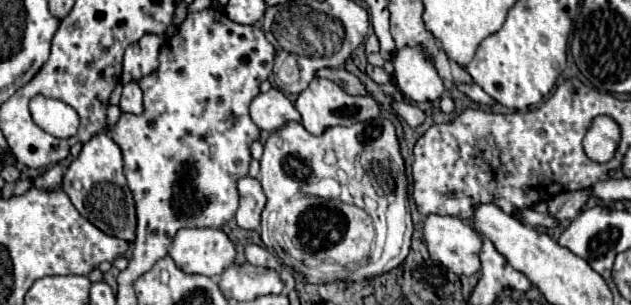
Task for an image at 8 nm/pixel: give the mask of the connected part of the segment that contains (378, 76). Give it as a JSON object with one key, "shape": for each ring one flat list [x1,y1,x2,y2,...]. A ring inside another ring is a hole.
{"shape":[[367,65,365,73,367,73,367,75,375,81,375,83,379,83,379,85,385,85,385,83,389,81,389,77,387,77,387,73,385,73,385,69,383,69,383,67,373,67,373,65]]}

